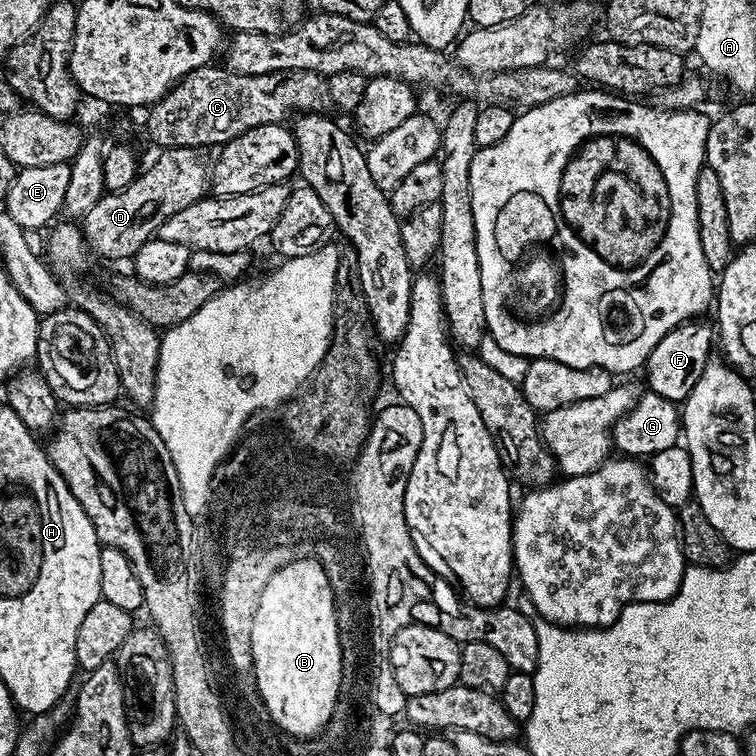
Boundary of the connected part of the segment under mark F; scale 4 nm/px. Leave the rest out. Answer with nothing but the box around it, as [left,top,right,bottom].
[642,318,714,402]

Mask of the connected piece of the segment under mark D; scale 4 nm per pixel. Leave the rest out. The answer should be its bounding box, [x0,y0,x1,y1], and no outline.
[82,148,210,261]

